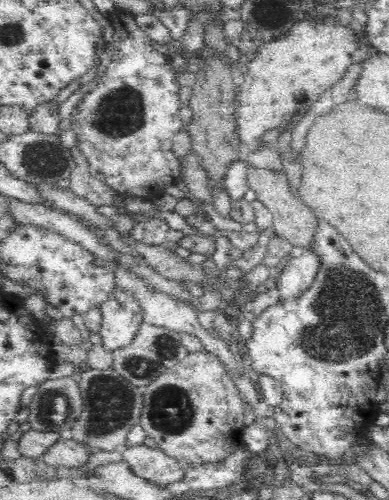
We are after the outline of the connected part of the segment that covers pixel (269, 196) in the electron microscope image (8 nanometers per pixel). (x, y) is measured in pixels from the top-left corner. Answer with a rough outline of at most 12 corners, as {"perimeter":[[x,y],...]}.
{"perimeter":[[249,166],[247,184],[273,213],[273,229],[310,247],[312,208],[292,195],[285,172]]}

